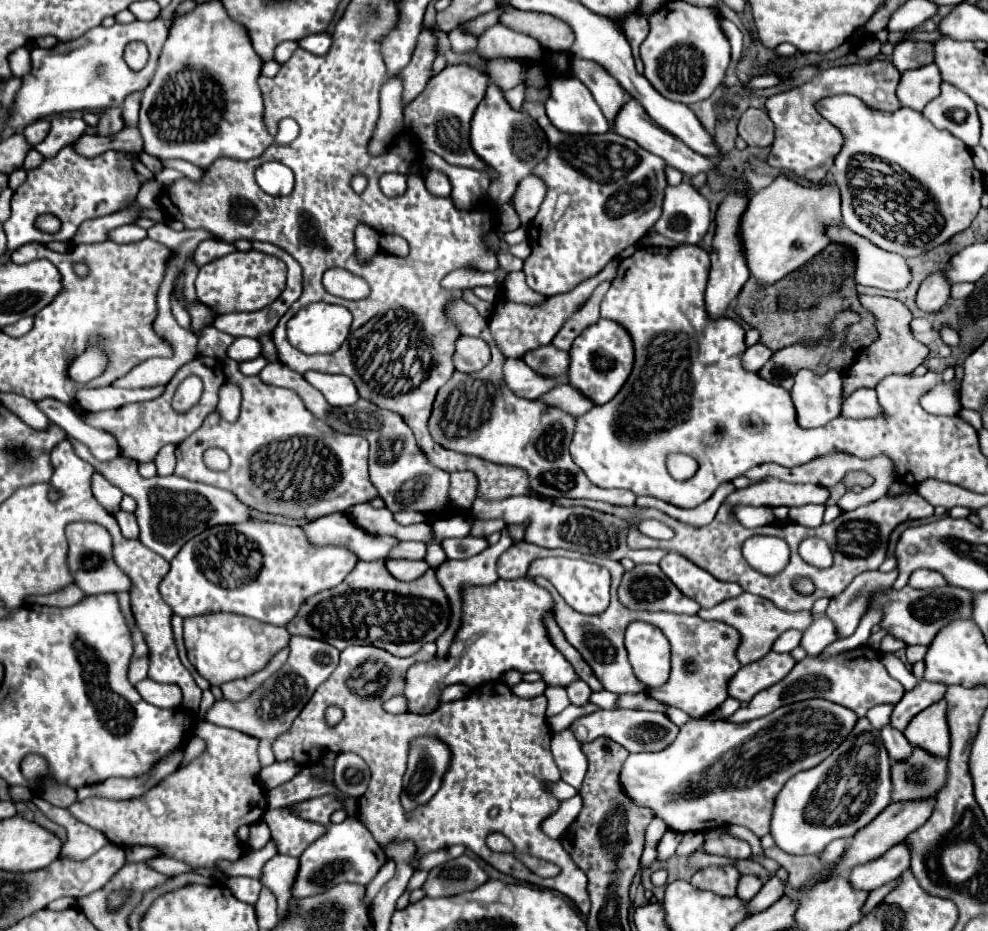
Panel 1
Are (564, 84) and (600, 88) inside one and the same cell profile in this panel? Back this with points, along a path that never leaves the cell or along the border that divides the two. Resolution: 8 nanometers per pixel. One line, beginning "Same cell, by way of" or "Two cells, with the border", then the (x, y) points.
Two cells, with the border (569, 73), (574, 76), (574, 79), (579, 79), (589, 88), (590, 95), (593, 95), (595, 102), (597, 102), (600, 108)

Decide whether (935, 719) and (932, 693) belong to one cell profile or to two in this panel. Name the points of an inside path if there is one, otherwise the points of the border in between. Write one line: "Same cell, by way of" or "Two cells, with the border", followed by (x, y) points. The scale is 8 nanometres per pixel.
Two cells, with the border (904, 732), (905, 728), (908, 728), (909, 722), (919, 712), (944, 699)

